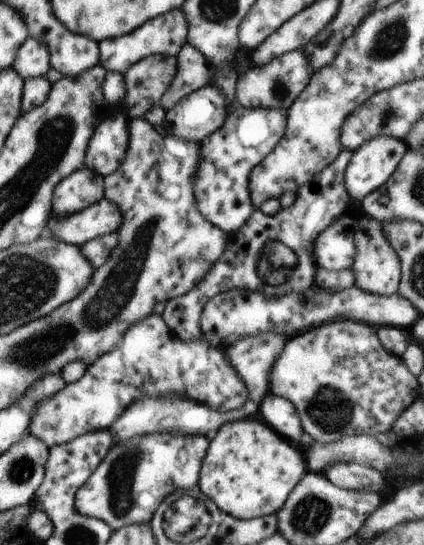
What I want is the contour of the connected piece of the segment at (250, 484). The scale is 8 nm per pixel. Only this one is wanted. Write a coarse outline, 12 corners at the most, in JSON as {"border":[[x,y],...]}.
{"border":[[266,422],[223,424],[198,485],[224,516],[277,513],[307,473]]}

